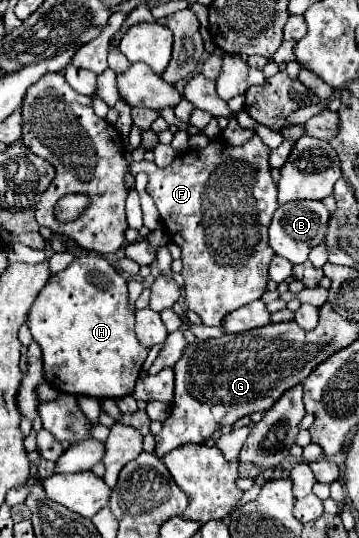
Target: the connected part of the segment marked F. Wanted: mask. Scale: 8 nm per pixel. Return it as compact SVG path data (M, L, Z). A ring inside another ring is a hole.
M253 134L245 144L231 146L217 140L204 148L179 153L167 168L159 168L153 162L133 162L131 174L145 172L149 176L147 194L153 198L161 220L171 234L171 240L183 250L183 280L185 280L185 306L199 314L205 326L221 326L227 312L257 300L267 290L267 268L275 252L267 244L267 228L271 224L273 212L277 210L277 186L271 180L269 166L271 148ZM211 178L211 194L205 194L207 182Z

